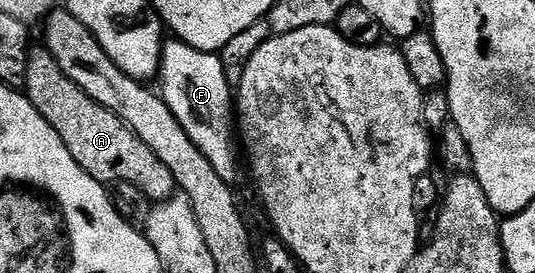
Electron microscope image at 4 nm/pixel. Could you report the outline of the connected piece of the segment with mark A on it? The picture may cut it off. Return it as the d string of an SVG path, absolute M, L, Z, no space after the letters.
M44 46L30 47L27 58L27 74L23 85L24 95L47 118L47 122L63 138L63 146L71 150L71 158L83 166L91 178L95 178L100 184L112 186L115 184L130 184L139 190L143 190L145 197L150 202L160 202L169 199L177 188L175 178L155 154L129 129L111 110L99 106L63 70L59 70L59 62L50 54Z

